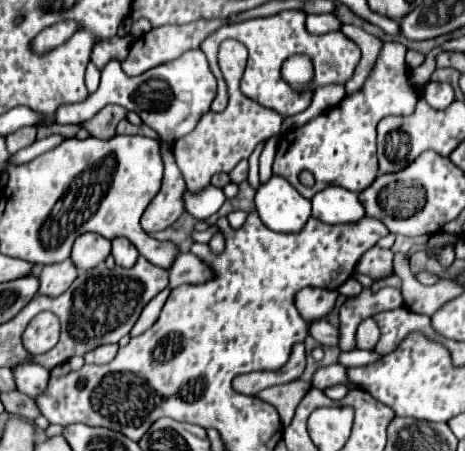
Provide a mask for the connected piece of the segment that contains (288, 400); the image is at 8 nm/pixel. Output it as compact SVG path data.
M291 381L285 385L275 385L275 387L263 389L261 393L257 393L257 397L265 399L269 405L277 407L277 413L281 415L282 425L287 427L291 423L299 401L303 399L303 395L309 389L311 389L311 385L305 381Z

